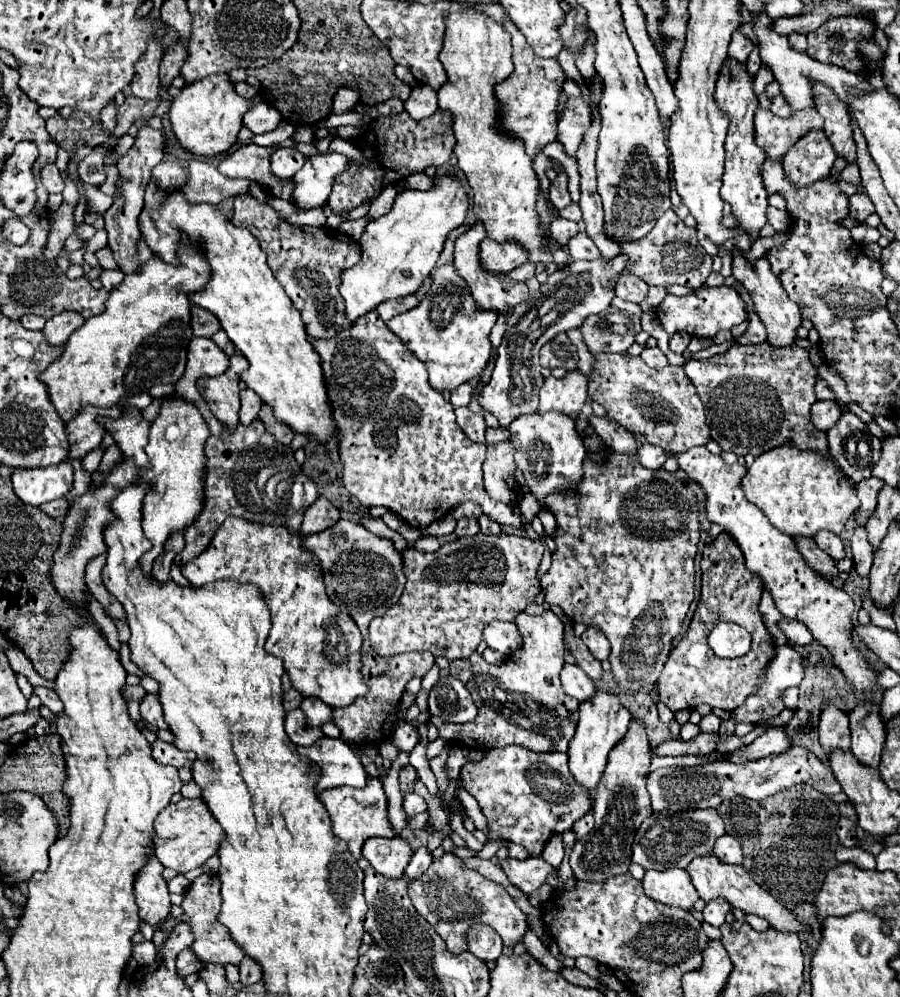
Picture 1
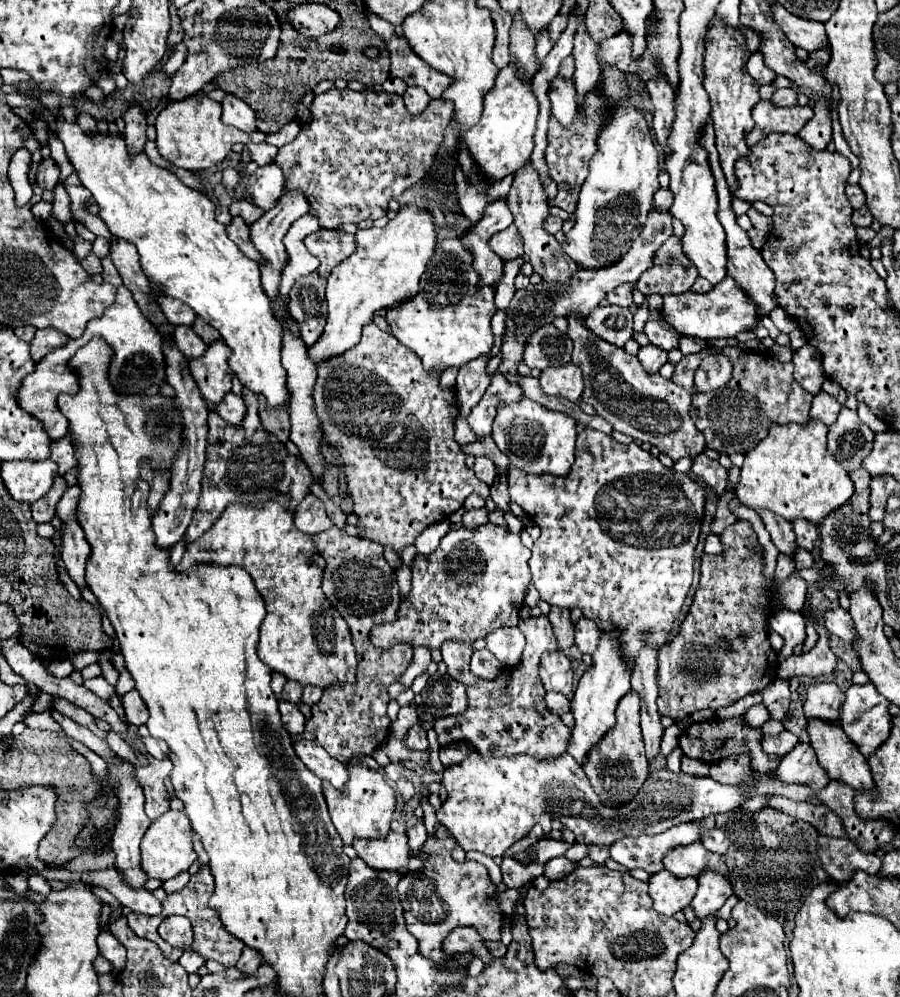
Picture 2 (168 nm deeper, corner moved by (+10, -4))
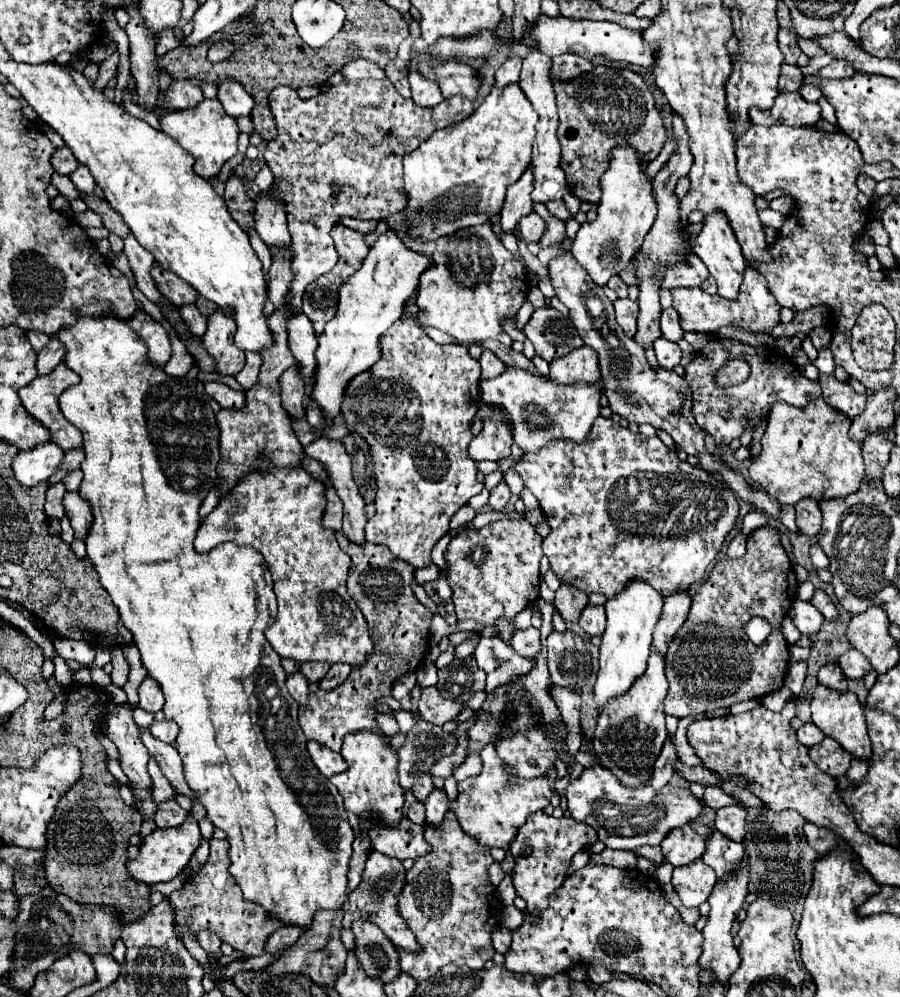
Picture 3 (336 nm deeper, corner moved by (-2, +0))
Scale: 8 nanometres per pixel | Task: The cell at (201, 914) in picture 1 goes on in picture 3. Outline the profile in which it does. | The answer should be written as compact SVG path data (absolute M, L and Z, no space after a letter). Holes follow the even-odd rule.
M210 840L210 858L202 866L202 870L188 878L186 884L180 890L174 890L168 900L172 904L174 912L174 930L178 938L182 938L186 920L190 920L190 930L198 934L200 930L212 930L220 936L222 942L230 944L236 952L246 956L260 956L264 954L262 946L266 938L278 930L278 922L266 922L266 912L260 910L260 906L254 906L254 902L246 902L242 898L242 892L238 890L238 884L234 878L230 878L228 872L230 858L228 858L228 842L226 840Z

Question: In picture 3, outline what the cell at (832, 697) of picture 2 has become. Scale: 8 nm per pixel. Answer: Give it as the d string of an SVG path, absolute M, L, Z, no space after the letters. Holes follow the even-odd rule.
M836 662L826 664L826 666L820 668L818 682L824 688L830 688L830 690L836 690L836 692L846 692L846 676L842 674L842 670L838 670Z

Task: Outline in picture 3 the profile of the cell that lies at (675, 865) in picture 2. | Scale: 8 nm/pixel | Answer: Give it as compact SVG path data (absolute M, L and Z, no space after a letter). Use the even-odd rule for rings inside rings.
M690 822L678 830L670 830L670 834L660 844L662 852L672 866L688 866L690 862L700 860L706 852L710 830L712 828L700 822Z

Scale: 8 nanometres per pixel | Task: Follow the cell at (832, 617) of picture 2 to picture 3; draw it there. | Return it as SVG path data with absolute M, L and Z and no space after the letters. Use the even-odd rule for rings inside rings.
M816 590L816 592L814 592L814 598L812 598L810 602L822 612L822 616L824 616L828 622L838 620L838 608L836 608L836 604L834 604L832 598L830 598L828 594L824 594L822 590Z

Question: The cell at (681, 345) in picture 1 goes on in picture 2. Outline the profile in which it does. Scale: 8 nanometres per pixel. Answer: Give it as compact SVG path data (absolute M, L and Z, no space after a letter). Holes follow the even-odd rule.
M652 312L648 322L644 324L644 332L650 338L650 342L662 350L678 348L678 334L676 330L662 318L660 312Z

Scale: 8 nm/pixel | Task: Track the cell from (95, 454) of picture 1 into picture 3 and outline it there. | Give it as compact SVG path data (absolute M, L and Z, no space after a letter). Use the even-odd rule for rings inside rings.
M66 492L62 504L64 504L66 516L70 518L70 524L74 528L74 536L86 540L86 534L90 532L90 526L94 522L94 518L90 514L90 506L82 500L82 496L78 492Z

